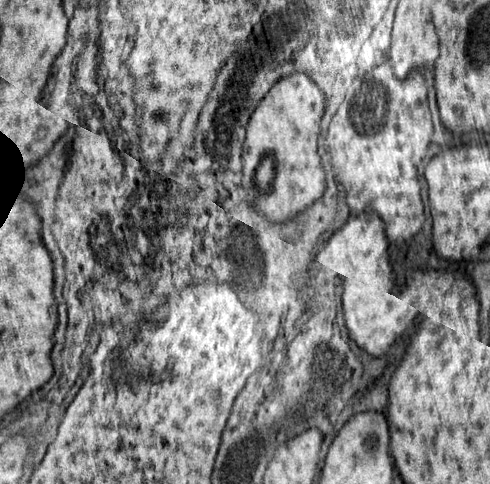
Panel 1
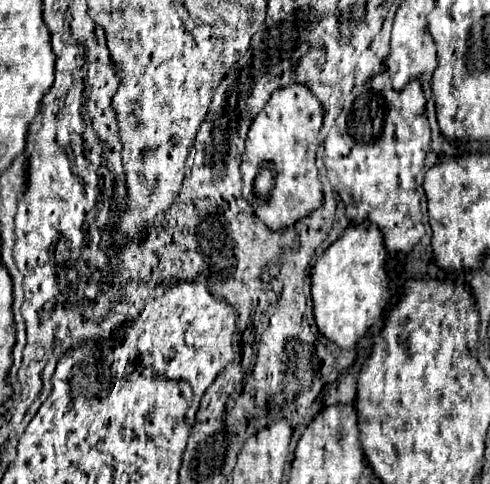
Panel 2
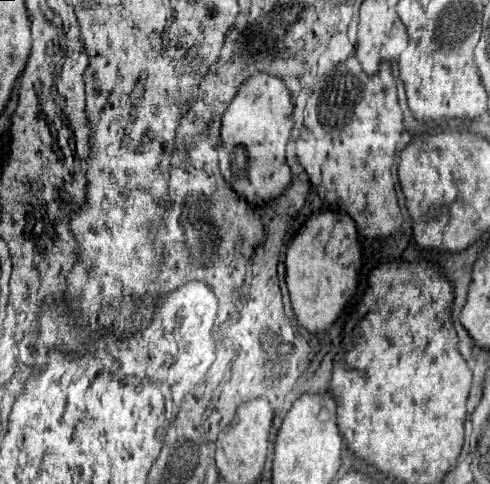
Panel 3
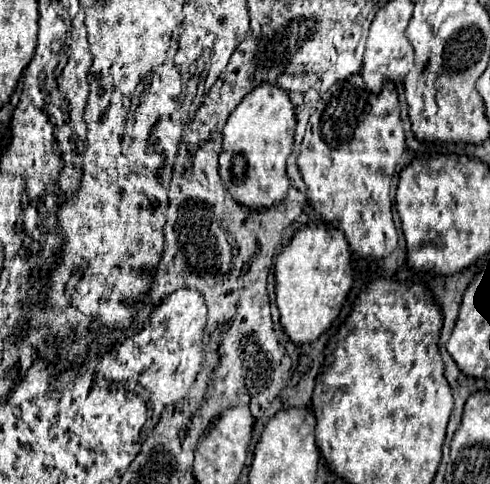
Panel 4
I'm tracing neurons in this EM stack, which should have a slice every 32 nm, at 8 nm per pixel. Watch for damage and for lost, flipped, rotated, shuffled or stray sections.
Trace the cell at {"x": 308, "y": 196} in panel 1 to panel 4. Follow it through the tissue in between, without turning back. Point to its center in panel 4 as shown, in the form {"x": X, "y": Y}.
{"x": 258, "y": 137}

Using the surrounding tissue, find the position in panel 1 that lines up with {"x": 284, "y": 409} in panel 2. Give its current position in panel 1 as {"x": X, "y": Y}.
{"x": 315, "y": 416}

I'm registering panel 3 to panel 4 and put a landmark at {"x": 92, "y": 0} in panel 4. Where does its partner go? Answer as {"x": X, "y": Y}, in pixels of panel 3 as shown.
{"x": 81, "y": 2}

